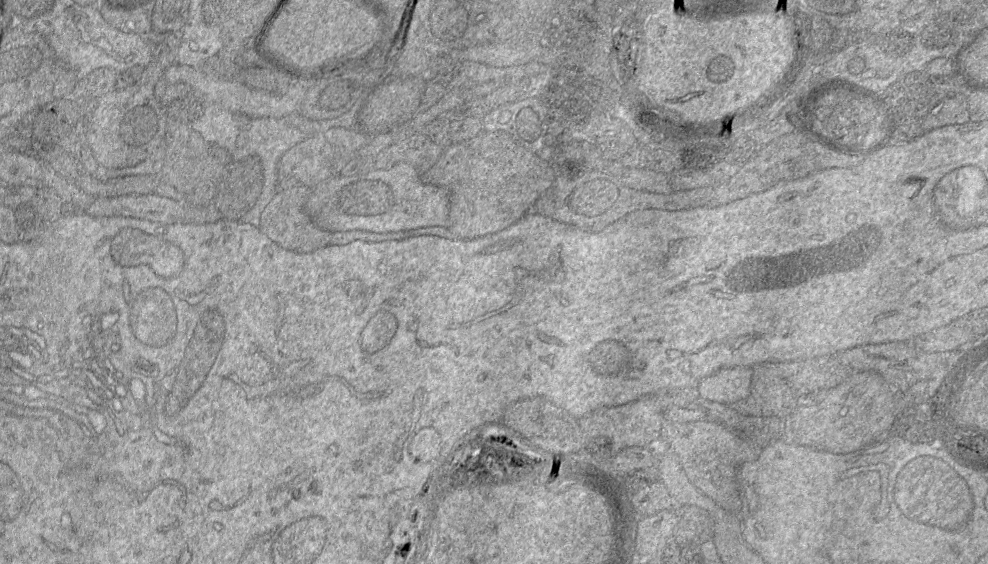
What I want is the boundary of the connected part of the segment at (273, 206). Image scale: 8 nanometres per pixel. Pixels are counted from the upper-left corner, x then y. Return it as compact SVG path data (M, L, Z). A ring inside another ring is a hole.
M298 185L279 191L263 210L259 230L281 247L297 253L310 253L328 246L332 233L318 227L305 211L312 189Z

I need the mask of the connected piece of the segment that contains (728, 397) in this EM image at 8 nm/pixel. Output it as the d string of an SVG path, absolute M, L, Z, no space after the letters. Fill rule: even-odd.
M753 367L722 368L700 381L697 386L699 396L731 406L750 395L753 373Z

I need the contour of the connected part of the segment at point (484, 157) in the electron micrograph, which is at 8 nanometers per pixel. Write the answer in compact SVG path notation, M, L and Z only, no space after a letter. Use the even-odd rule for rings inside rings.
M483 131L471 140L449 145L437 163L420 177L426 184L448 190L450 199L447 228L459 239L472 240L504 230L532 211L536 200L552 185L556 175L556 167L551 162L526 149L510 134Z

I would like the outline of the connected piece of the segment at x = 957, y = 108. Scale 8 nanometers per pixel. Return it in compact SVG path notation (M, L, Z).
M967 92L944 97L921 122L924 131L969 122Z

